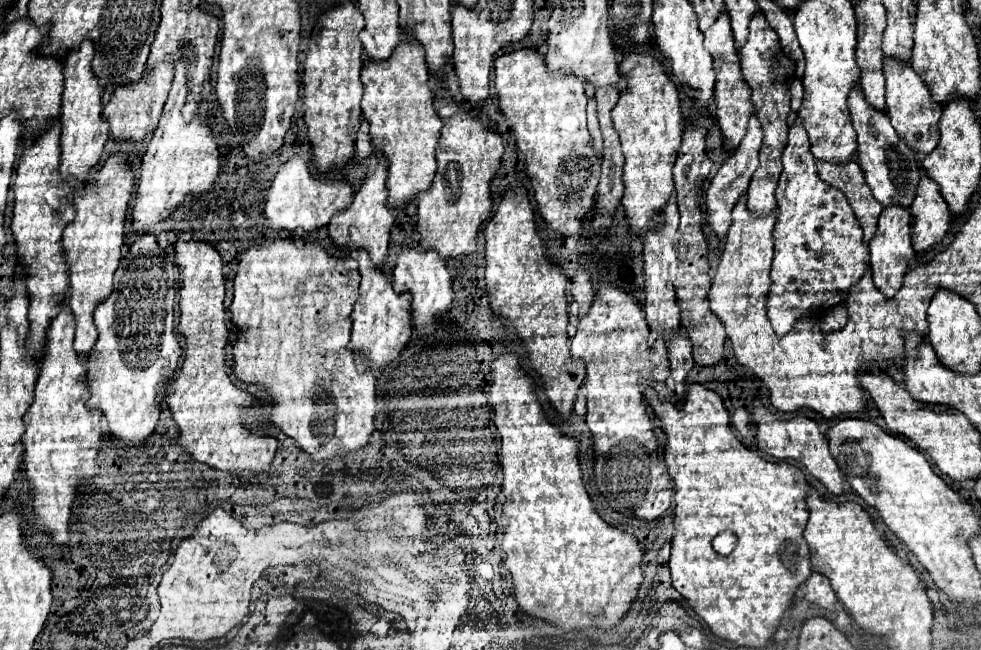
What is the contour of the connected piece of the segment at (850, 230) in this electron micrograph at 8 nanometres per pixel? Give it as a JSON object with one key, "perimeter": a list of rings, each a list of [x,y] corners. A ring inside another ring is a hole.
{"perimeter":[[[800,118],[790,128],[788,144],[782,152],[782,166],[784,170],[776,188],[780,212],[774,226],[772,286],[766,300],[768,318],[778,338],[794,330],[802,316],[822,316],[824,310],[844,304],[850,288],[870,266],[870,252],[862,240],[862,228],[846,196],[816,176],[816,160],[808,152],[808,134]]]}

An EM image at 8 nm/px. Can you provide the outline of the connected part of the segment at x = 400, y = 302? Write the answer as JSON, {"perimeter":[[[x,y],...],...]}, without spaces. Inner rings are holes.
{"perimeter":[[[360,250],[356,254],[358,270],[362,276],[360,282],[360,296],[352,310],[352,338],[348,348],[354,352],[356,370],[384,370],[388,364],[400,358],[402,350],[410,342],[412,324],[410,324],[410,296],[408,294],[396,294],[392,288],[392,280],[386,272],[376,270],[368,252]]]}

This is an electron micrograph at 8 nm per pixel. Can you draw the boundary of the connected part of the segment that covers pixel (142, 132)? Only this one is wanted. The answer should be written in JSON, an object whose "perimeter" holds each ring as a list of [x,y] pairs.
{"perimeter":[[[162,62],[162,64],[156,64],[156,68],[152,72],[144,74],[142,80],[138,80],[136,84],[120,86],[112,94],[112,100],[104,106],[104,120],[110,126],[108,136],[112,140],[144,142],[144,138],[150,136],[158,126],[164,102],[168,98],[170,86],[172,86],[172,80],[174,80],[174,66],[168,62]]]}

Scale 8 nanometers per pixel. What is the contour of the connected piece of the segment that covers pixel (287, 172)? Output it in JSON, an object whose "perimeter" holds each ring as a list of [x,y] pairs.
{"perimeter":[[[290,158],[280,172],[266,196],[266,226],[270,232],[288,232],[288,234],[312,234],[314,230],[326,226],[330,218],[348,208],[352,202],[352,186],[346,180],[326,180],[314,178],[310,166],[304,158]]]}

